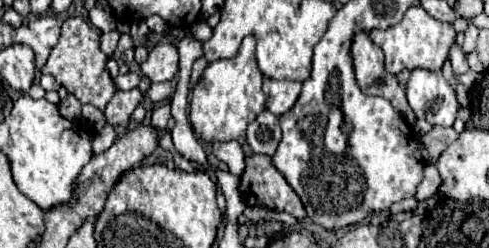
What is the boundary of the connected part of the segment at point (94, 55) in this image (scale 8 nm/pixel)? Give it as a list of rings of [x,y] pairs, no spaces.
[[[80,17],[64,19],[60,39],[58,39],[56,47],[52,49],[42,71],[54,75],[56,81],[60,85],[64,85],[68,89],[68,93],[76,95],[76,99],[80,99],[82,103],[92,103],[98,109],[104,109],[108,105],[108,101],[112,99],[116,87],[114,87],[110,73],[106,71],[106,55],[100,51],[98,37],[100,37],[98,29],[94,29],[88,21],[84,21]]]

